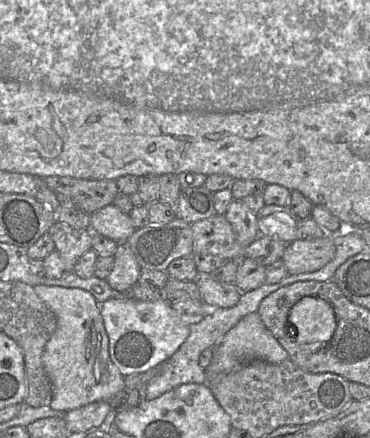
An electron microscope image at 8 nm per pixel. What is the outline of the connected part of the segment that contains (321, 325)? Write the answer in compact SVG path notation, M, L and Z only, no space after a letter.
M306 296L295 303L288 314L289 328L294 330L294 338L300 344L323 343L331 339L336 328L336 318L332 306L325 300Z

